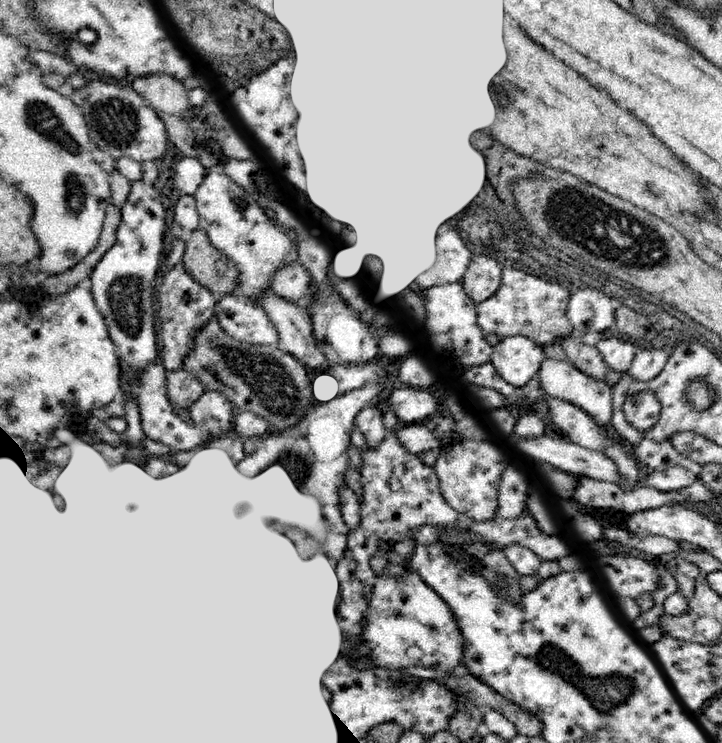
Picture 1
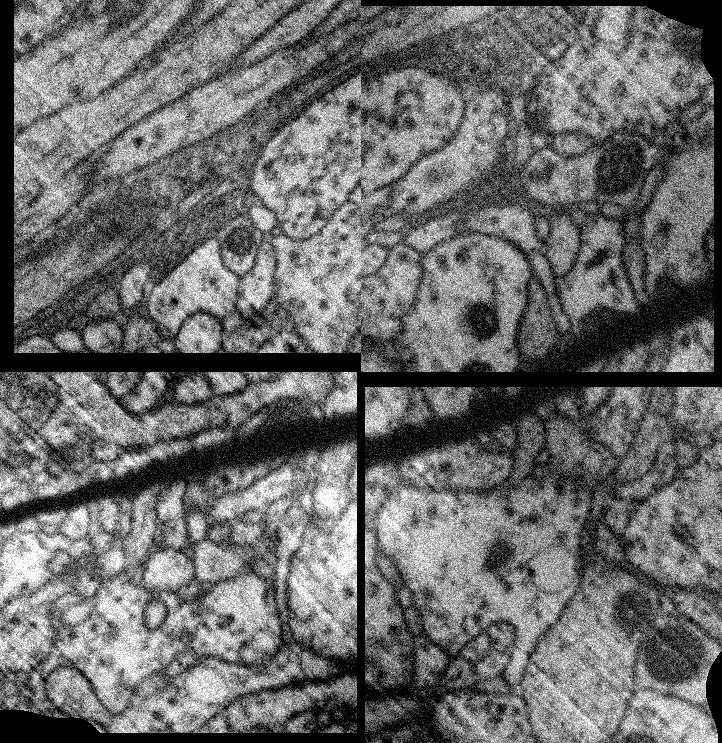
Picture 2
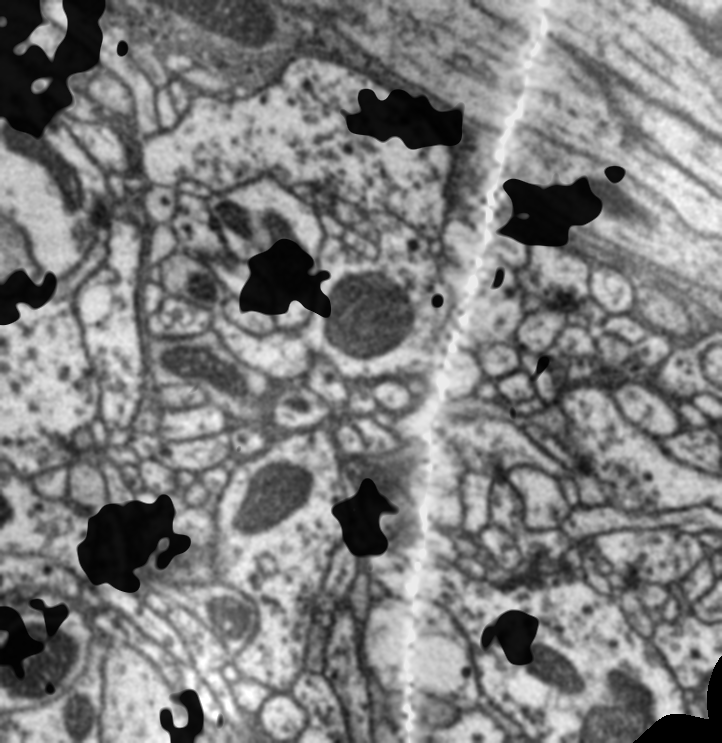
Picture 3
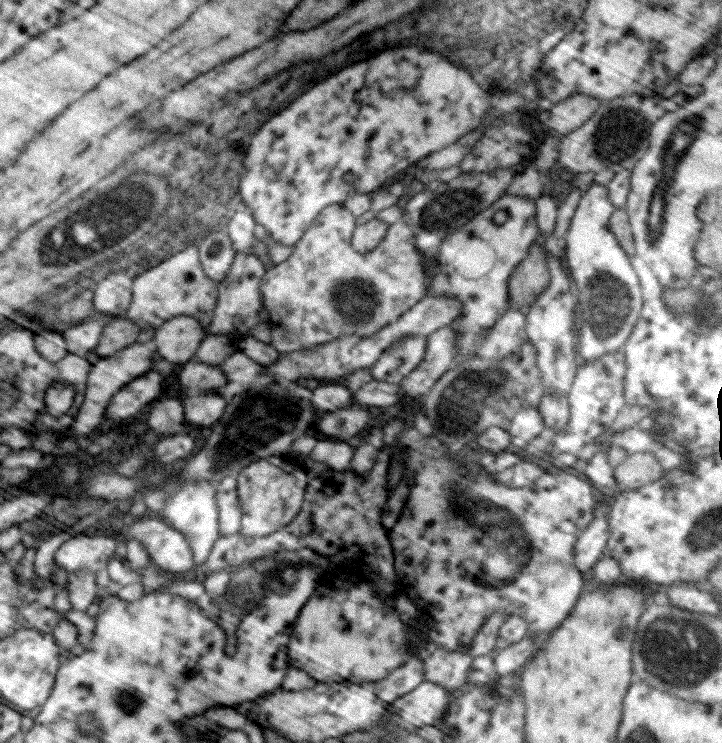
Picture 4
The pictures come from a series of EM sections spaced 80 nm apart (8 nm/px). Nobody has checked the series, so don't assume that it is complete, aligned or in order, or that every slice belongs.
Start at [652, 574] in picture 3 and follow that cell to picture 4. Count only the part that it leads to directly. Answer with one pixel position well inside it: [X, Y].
[84, 553]

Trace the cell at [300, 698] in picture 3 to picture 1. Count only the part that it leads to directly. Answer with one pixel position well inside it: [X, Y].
[363, 699]

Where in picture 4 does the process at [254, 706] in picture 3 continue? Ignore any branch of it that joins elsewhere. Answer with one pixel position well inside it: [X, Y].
[448, 670]

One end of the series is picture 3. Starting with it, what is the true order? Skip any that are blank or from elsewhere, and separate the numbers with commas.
3, 1, 4, 2

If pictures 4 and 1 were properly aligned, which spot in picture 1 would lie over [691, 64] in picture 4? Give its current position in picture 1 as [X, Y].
[44, 54]

